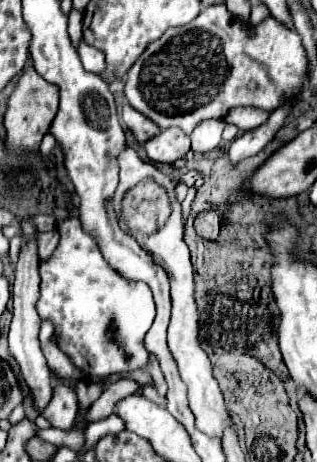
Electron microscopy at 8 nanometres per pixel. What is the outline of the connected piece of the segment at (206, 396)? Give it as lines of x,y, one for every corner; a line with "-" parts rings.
175,200
173,204
173,212
169,216
169,220
165,222
165,226
153,234
143,234
139,232
139,246
143,246
143,250
147,250
153,260
163,266
163,270
169,274
171,280
171,302
173,302
173,310
171,310
171,322
169,322
169,332
167,332
167,342
169,348
173,352
173,358
179,366
179,374
183,378
183,382
189,388
189,404
191,404
191,412
197,418
197,426
199,430
207,432
209,436
217,436
221,438
223,426
227,426
231,422
229,412
223,404
223,394
221,388
217,384
217,380
213,378
213,366
211,360
207,356
207,352
201,348
201,340
199,340
199,310
197,310
197,302
195,302
195,284
193,284
193,268
191,268
191,260
189,260
189,248
183,240
183,218
181,218
181,206

